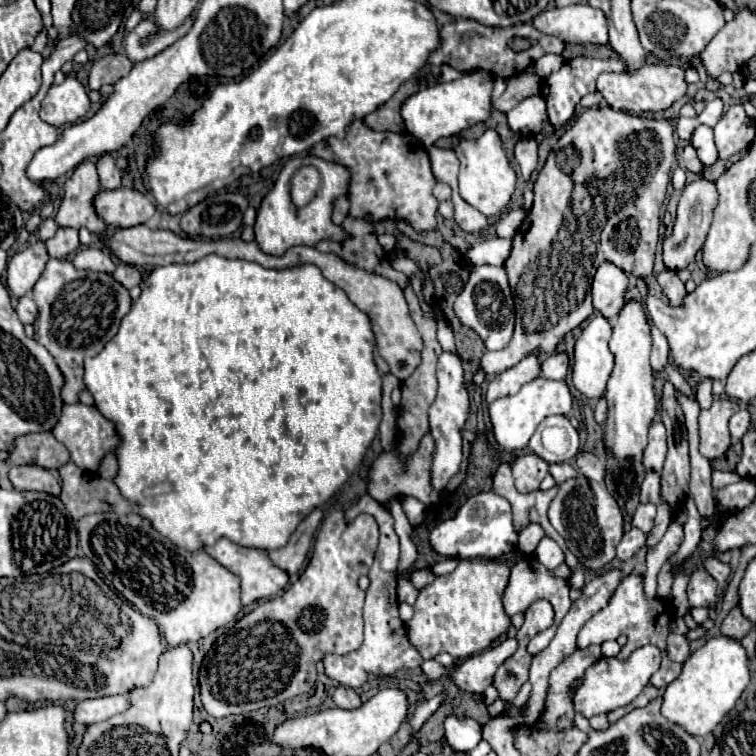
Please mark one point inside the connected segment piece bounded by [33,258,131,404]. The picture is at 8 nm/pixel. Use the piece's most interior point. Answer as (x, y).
(79, 311)

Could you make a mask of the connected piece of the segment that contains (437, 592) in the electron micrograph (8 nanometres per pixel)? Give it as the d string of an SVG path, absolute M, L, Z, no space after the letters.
M461 560L455 572L435 576L429 586L419 590L415 600L415 614L405 624L409 642L421 652L423 658L435 658L439 652L449 652L453 658L465 660L471 654L483 652L511 626L511 620L505 614L501 602L507 578L507 564L473 560Z

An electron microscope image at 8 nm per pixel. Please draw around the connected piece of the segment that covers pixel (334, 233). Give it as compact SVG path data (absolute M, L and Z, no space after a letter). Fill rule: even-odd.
M305 156L305 158L291 158L283 170L279 172L277 182L273 184L273 188L269 190L269 194L263 198L259 212L257 212L257 222L255 222L255 240L259 244L259 248L265 254L271 256L281 256L285 254L285 250L289 250L291 246L315 246L321 240L343 240L345 232L341 226L335 226L331 222L331 212L333 212L333 202L339 196L347 194L347 184L351 180L351 172L347 172L347 168L343 168L341 164L335 162L327 162L327 160L319 160L315 156ZM301 164L313 164L319 168L321 172L321 190L315 196L315 200L311 204L307 204L305 208L295 208L289 196L289 180L291 176L297 172L297 168Z

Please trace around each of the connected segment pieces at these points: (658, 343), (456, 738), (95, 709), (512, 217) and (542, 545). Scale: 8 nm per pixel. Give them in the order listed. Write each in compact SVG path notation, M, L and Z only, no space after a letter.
M651 324L651 334L653 334L653 350L651 350L651 366L653 366L653 376L661 376L667 362L669 362L669 346L667 346L667 340L665 336Z
M447 716L443 726L445 726L445 740L457 752L469 752L481 742L481 726L471 718Z
M105 696L105 698L93 698L93 700L83 700L77 702L75 712L73 712L73 720L79 724L95 724L95 722L103 722L115 714L121 714L129 708L127 696Z
M521 208L511 210L505 218L501 218L497 222L497 236L499 238L513 238L517 228L519 228L519 224L523 222L523 218L525 218L525 212Z
M545 536L545 538L539 542L537 550L535 550L535 558L537 558L541 564L545 564L547 568L557 568L559 564L563 564L565 554L563 554L563 550L561 550L551 538Z

